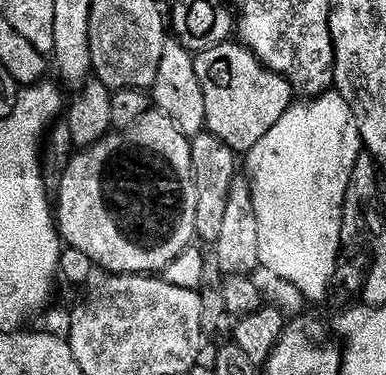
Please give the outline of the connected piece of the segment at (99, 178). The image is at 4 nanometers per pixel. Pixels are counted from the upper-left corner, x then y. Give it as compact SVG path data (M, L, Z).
M150 111L135 123L135 127L127 127L120 131L110 131L101 141L95 143L89 149L74 152L69 159L69 164L65 166L60 174L61 186L55 193L55 220L57 231L61 235L61 240L66 246L83 251L94 263L98 270L106 269L109 275L157 275L169 266L183 251L194 244L197 232L195 231L195 179L193 178L193 168L191 167L191 147L190 138L184 137L167 119L167 115Z

